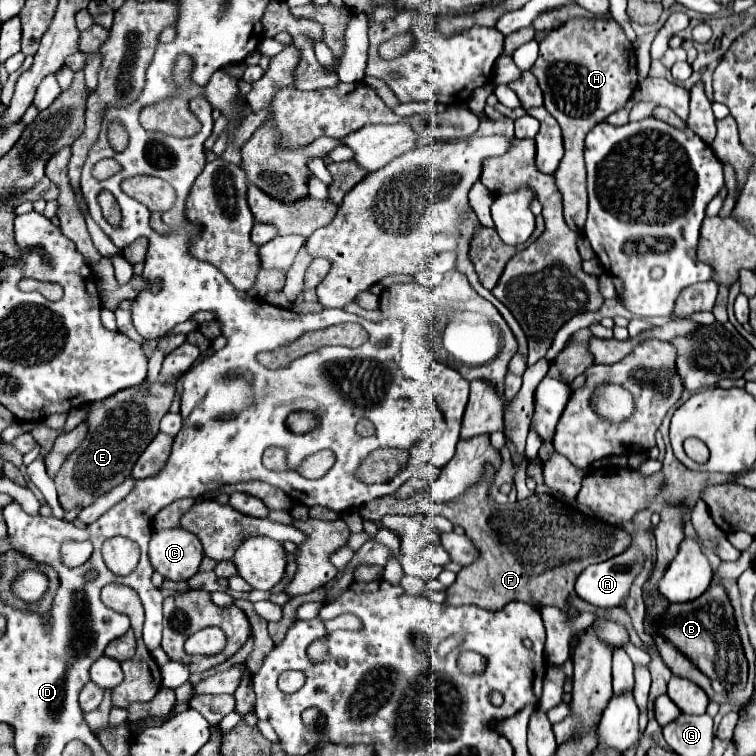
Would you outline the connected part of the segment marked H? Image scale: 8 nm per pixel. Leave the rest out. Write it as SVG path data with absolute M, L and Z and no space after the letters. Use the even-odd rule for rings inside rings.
M570 19L560 29L552 29L540 43L540 55L532 67L544 93L544 107L558 121L564 139L564 157L554 171L556 189L562 195L564 221L576 233L586 221L586 169L584 169L584 137L610 113L618 111L632 97L638 77L636 59L630 39L614 19Z

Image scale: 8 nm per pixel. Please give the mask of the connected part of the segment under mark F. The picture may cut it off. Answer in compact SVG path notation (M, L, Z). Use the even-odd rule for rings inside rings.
M486 465L482 479L470 485L464 495L448 503L436 504L430 499L428 489L422 489L412 493L408 499L400 499L396 495L374 499L362 505L360 513L366 519L382 519L388 513L424 513L428 517L436 514L466 531L480 549L480 557L472 565L464 567L456 581L446 589L448 605L476 605L488 611L498 611L510 601L528 601L532 607L554 605L574 619L578 609L570 599L576 597L574 583L578 575L588 565L608 561L628 549L632 541L630 533L622 527L612 527L598 517L584 515L550 493L546 493L546 501L534 493L524 501L496 505L488 499L492 473L492 465Z

